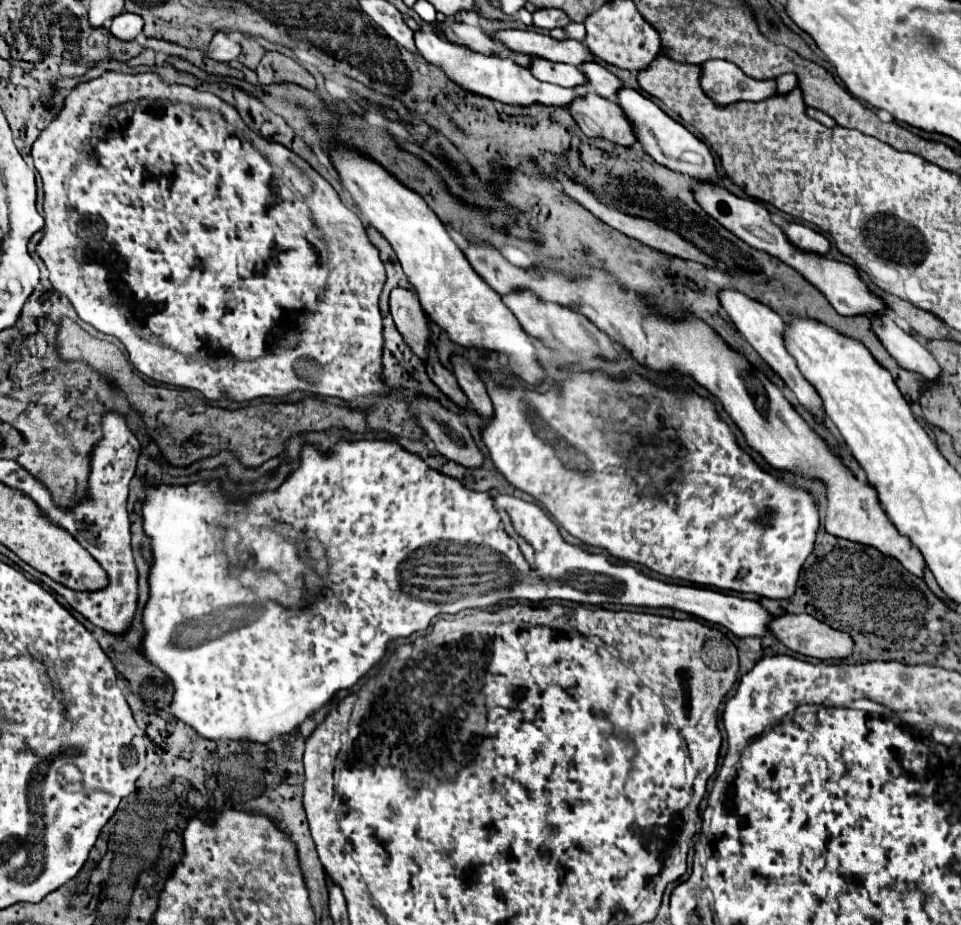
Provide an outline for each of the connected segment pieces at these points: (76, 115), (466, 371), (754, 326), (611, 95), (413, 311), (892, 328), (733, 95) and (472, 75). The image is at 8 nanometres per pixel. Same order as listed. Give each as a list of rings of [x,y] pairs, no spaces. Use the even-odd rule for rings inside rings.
[[[105,73],[99,79],[77,85],[69,93],[61,113],[49,123],[49,127],[35,141],[31,155],[35,159],[35,169],[41,175],[43,189],[45,189],[45,203],[43,203],[45,235],[37,245],[37,253],[49,269],[51,285],[59,293],[69,297],[77,315],[85,323],[93,325],[103,335],[111,335],[119,339],[129,353],[129,361],[143,375],[159,383],[195,389],[203,393],[207,399],[219,399],[221,395],[227,395],[235,401],[249,401],[257,397],[281,397],[291,391],[305,391],[311,395],[339,397],[339,399],[349,401],[353,397],[385,391],[385,383],[381,379],[381,371],[383,371],[381,367],[383,323],[381,321],[383,317],[377,305],[379,293],[385,283],[385,267],[379,259],[379,251],[369,243],[365,235],[365,227],[355,217],[355,213],[341,203],[341,199],[337,197],[335,189],[329,183],[321,185],[323,177],[309,163],[305,163],[299,155],[295,155],[287,147],[279,143],[269,143],[261,135],[253,133],[237,115],[237,111],[225,101],[221,101],[217,95],[195,91],[185,85],[165,85],[155,73],[137,73],[137,75]],[[139,99],[151,99],[151,101],[169,99],[171,103],[161,101],[161,103],[135,105],[135,109],[127,111],[125,117],[119,121],[119,125],[115,123],[115,129],[111,131],[107,131],[105,127],[93,127],[93,125],[99,125],[103,117],[107,117],[111,107],[123,107]],[[311,191],[313,191],[313,209],[309,209],[309,205],[305,207],[305,197]],[[291,313],[305,313],[305,325],[301,327],[303,331],[299,335],[295,333],[297,315],[295,315],[295,321],[289,323]]]
[[[453,355],[453,367],[455,367],[455,377],[457,377],[457,383],[459,387],[463,389],[463,393],[467,395],[467,399],[471,401],[475,413],[483,419],[489,419],[493,417],[493,405],[491,405],[491,399],[487,395],[487,389],[485,385],[477,379],[475,371],[469,367],[467,359],[461,357],[461,355]]]
[[[729,289],[721,291],[721,293],[719,293],[719,301],[721,301],[721,305],[725,307],[725,311],[729,313],[729,317],[733,319],[737,331],[739,331],[739,333],[751,343],[751,347],[767,361],[767,365],[785,381],[785,385],[797,395],[799,403],[815,417],[815,421],[819,421],[819,423],[825,425],[825,419],[827,419],[827,417],[825,417],[825,409],[823,409],[821,397],[815,393],[815,387],[801,375],[801,371],[799,371],[797,365],[795,365],[795,359],[789,355],[789,351],[787,351],[787,347],[785,347],[785,339],[783,339],[783,335],[785,335],[785,323],[783,323],[783,319],[781,319],[775,311],[771,311],[769,307],[765,307],[765,305],[761,305],[761,303],[745,297],[743,293],[737,293],[737,291],[729,291]]]
[[[593,63],[593,65],[581,65],[581,71],[589,77],[589,87],[593,93],[597,93],[603,99],[611,99],[615,101],[617,91],[623,87],[623,83],[611,73],[607,71],[603,65]]]
[[[393,289],[389,305],[391,305],[395,327],[401,333],[403,341],[411,347],[413,355],[417,355],[423,363],[427,363],[429,359],[427,345],[431,339],[431,329],[429,329],[427,315],[423,313],[415,293],[405,289]]]
[[[871,317],[871,321],[873,331],[877,333],[877,337],[881,337],[881,341],[885,341],[885,349],[889,349],[889,353],[899,361],[899,365],[909,371],[917,371],[931,381],[937,381],[943,375],[935,357],[915,337],[901,331],[893,323],[893,319]]]
[[[721,59],[703,63],[701,89],[715,105],[731,105],[737,101],[763,101],[775,93],[775,81],[755,81],[745,77],[737,65]]]
[[[419,29],[419,31],[415,31],[413,37],[415,37],[415,47],[417,47],[419,55],[423,55],[433,65],[441,67],[457,85],[461,85],[463,89],[467,89],[471,93],[477,93],[477,95],[483,95],[483,97],[489,97],[489,99],[495,99],[495,101],[501,101],[507,105],[521,105],[521,107],[541,103],[547,107],[565,109],[575,99],[573,89],[565,89],[565,87],[559,87],[553,83],[543,83],[543,81],[535,79],[529,69],[521,69],[521,65],[517,65],[509,59],[467,51],[465,47],[443,41],[429,29]]]

